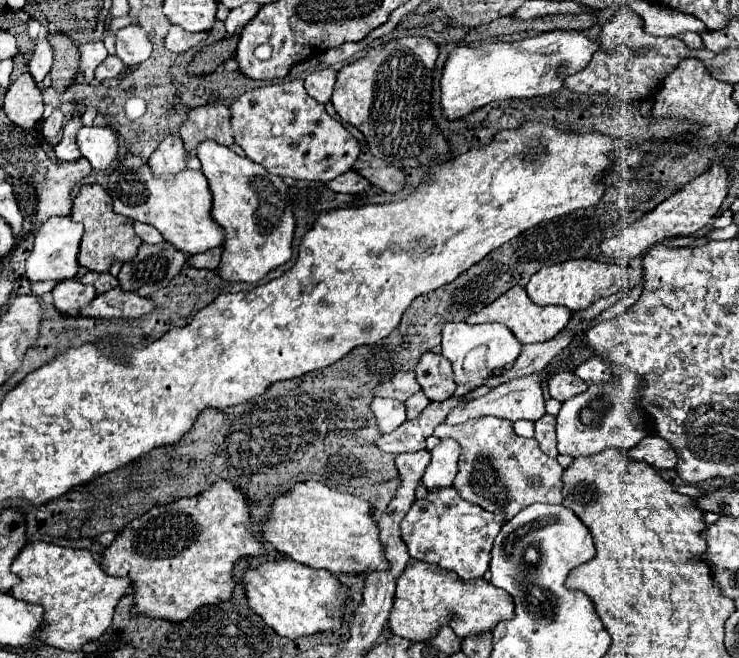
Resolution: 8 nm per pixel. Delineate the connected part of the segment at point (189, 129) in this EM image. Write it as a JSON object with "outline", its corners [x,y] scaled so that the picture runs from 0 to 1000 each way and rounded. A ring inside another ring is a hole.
{"outline":[[[299,153],[264,163],[256,169],[242,202],[256,233],[264,233],[267,220],[280,208],[294,208],[294,217],[313,223],[315,202],[313,202],[310,166]]]}

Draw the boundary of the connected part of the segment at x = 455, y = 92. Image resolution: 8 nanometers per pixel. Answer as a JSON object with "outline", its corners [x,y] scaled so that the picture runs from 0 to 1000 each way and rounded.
{"outline":[[[751,44],[691,65],[673,62],[648,71],[621,68],[608,81],[594,126],[594,160],[599,178],[616,184],[667,153],[681,153],[689,147],[732,147],[756,138],[762,132],[762,120],[789,108],[789,102],[797,99],[802,81],[808,78],[811,65],[794,56],[794,50],[778,44]]]}

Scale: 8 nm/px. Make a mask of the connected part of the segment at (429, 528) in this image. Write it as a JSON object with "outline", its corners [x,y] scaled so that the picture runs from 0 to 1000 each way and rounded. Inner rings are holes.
{"outline":[[[616,740],[581,746],[575,758],[564,758],[543,792],[543,819],[556,850],[589,856],[597,865],[616,868],[624,880],[654,877],[662,865],[664,831],[683,789],[678,780],[662,780],[621,755]]]}

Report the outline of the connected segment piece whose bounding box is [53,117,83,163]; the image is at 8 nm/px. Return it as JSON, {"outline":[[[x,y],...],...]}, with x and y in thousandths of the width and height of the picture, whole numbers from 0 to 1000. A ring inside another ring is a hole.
{"outline":[[[99,178],[99,181],[88,190],[85,205],[83,205],[83,214],[72,223],[74,239],[77,239],[80,245],[93,248],[93,245],[104,245],[104,242],[110,239],[107,223],[104,223],[104,217],[101,217],[101,202],[104,202],[104,193],[112,193],[112,190],[110,190],[110,181],[107,181],[107,178]]]}

